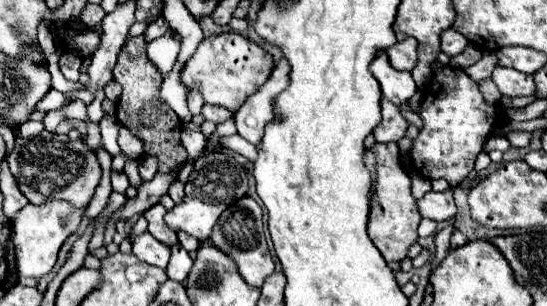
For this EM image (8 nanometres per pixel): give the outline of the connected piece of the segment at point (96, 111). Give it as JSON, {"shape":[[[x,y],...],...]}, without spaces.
{"shape":[[[99,89],[95,95],[93,102],[87,106],[87,113],[91,121],[99,124],[99,121],[104,116],[104,110],[102,108],[102,101],[106,98],[104,90]]]}

